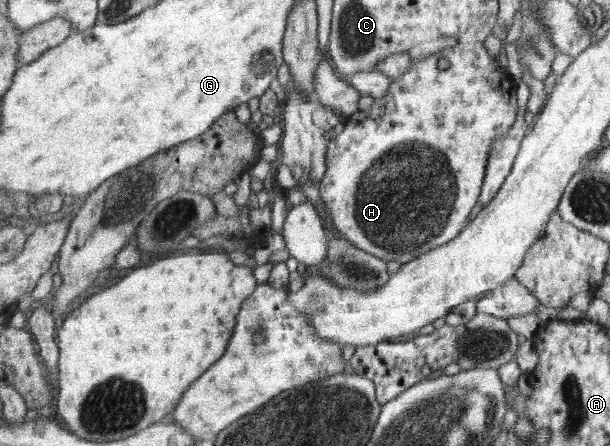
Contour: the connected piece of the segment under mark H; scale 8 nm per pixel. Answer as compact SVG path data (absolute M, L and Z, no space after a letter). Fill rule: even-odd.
M474 32L473 34L467 34L464 39L457 40L452 47L425 56L423 60L413 60L411 68L403 76L393 79L393 84L391 84L387 95L375 100L371 109L358 111L348 117L343 131L332 140L327 152L327 173L319 187L319 193L330 212L330 218L335 224L335 228L342 233L346 240L355 244L356 248L389 262L394 260L401 264L410 263L421 255L426 255L430 251L435 251L445 244L451 243L471 221L469 216L471 216L475 205L480 202L482 195L483 184L486 179L486 166L491 158L490 152L493 151L494 140L498 140L500 136L504 136L511 131L515 120L517 120L517 114L519 114L517 112L519 110L517 83L506 72L499 73L494 70L493 58L489 56L487 48L483 46L483 41L484 38L481 38L481 34ZM443 58L449 61L450 66L441 71L439 62Z

